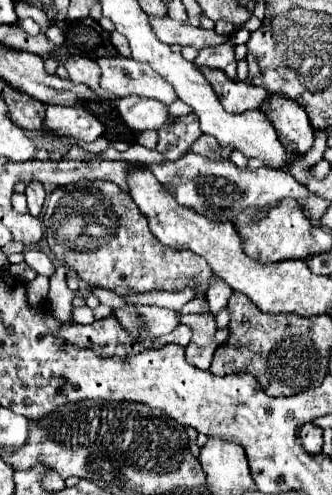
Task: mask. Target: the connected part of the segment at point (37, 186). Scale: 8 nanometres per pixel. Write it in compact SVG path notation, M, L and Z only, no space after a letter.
M38 180L26 182L26 192L24 194L28 198L28 212L32 216L38 216L40 210L42 210L42 206L44 206L44 196L46 196L42 182L38 182Z

